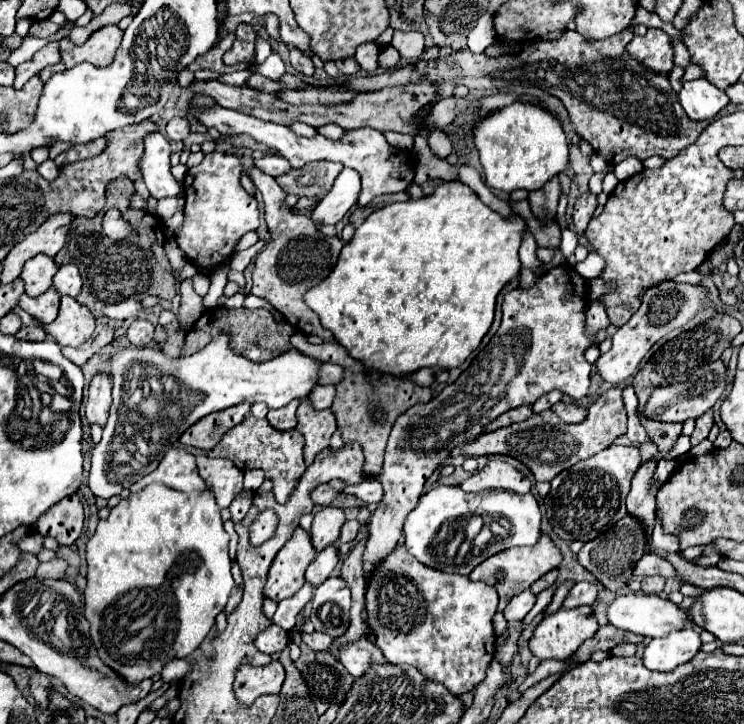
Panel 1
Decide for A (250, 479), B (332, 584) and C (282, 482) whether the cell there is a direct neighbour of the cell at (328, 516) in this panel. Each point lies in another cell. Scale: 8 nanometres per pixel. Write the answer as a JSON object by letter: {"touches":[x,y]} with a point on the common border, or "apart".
{"A":"apart","B":"apart","C":"apart"}

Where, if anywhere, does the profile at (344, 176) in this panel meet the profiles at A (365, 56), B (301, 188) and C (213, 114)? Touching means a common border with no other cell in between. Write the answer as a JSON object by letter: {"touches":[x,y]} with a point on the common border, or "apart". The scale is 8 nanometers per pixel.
{"A":"apart","B":{"touches":[332,184]},"C":{"touches":[360,179]}}

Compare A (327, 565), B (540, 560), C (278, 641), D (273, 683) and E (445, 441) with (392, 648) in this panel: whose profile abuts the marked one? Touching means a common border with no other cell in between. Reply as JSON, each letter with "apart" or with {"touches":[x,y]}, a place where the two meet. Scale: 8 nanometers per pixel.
{"A":"apart","B":{"touches":[488,585]},"C":"apart","D":"apart","E":{"touches":[381,561]}}

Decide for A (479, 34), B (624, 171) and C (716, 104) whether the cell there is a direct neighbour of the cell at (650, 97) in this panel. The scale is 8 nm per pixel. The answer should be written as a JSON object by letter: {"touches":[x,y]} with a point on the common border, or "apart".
{"A":{"touches":[474,52]},"B":{"touches":[627,157]},"C":{"touches":[683,109]}}

